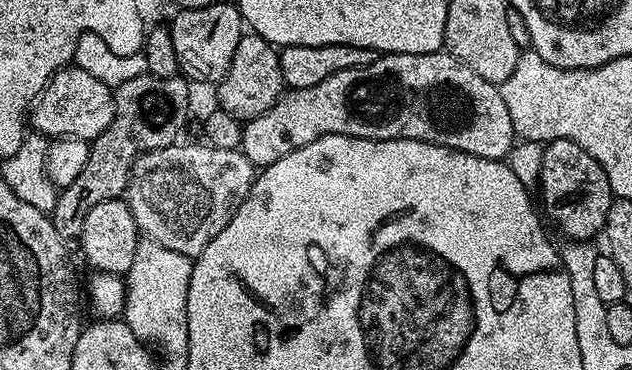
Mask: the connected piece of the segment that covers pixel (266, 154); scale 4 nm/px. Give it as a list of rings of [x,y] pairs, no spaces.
[[[445,50],[427,54],[381,54],[371,66],[339,70],[339,74],[323,78],[319,86],[290,88],[279,97],[275,106],[271,106],[271,110],[267,110],[267,114],[259,114],[259,118],[244,121],[239,151],[258,169],[263,169],[324,136],[354,136],[368,140],[418,140],[492,160],[505,160],[515,143],[511,116],[507,114],[500,87],[479,78],[475,70],[471,70]]]

